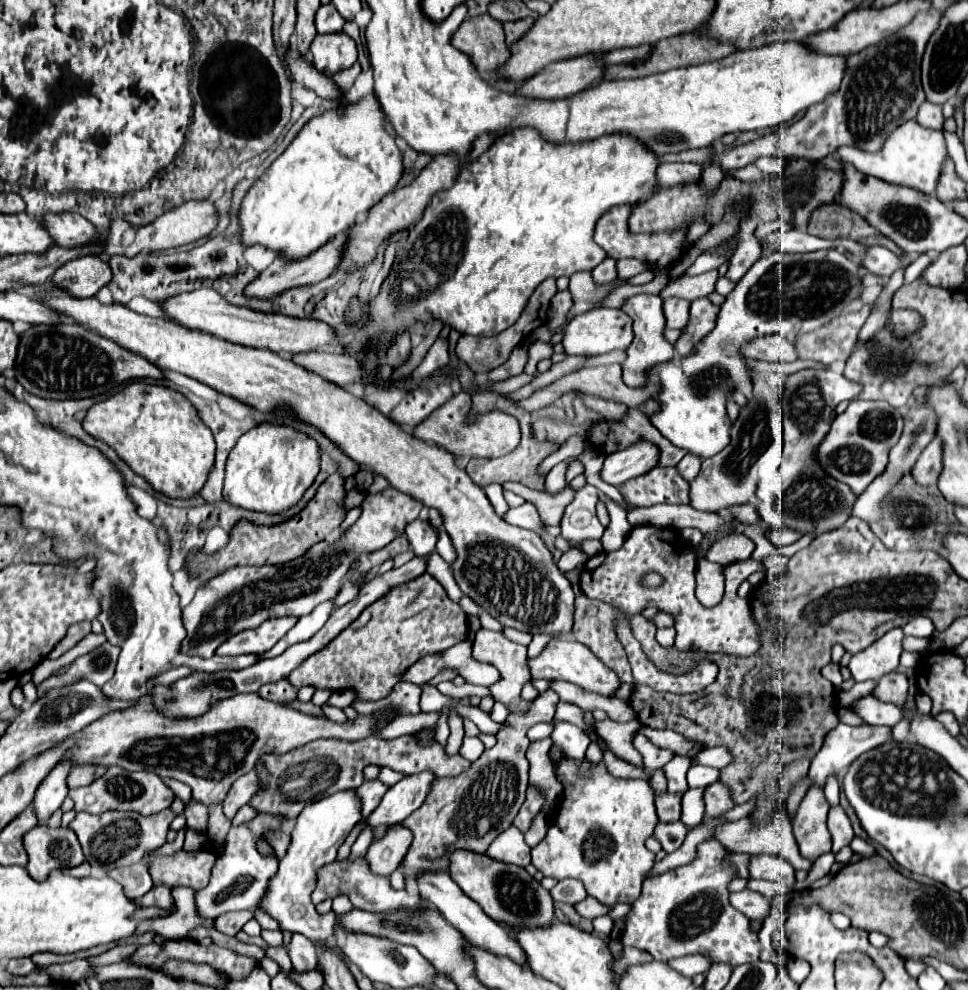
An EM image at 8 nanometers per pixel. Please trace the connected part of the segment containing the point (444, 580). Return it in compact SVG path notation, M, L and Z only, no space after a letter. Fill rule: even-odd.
M432 552L430 558L432 558L432 562L428 562L428 572L430 572L430 576L434 576L434 578L444 586L444 590L446 590L448 596L450 596L450 600L458 602L458 600L462 598L462 592L460 592L460 588L456 586L454 578L452 578L450 564L444 562L438 552Z

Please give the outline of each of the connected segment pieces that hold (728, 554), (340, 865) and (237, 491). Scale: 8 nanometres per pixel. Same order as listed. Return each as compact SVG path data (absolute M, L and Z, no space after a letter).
M732 534L726 536L718 542L712 544L712 548L708 550L706 558L714 560L718 564L728 564L732 560L746 560L752 556L754 552L754 542L750 538L746 538L744 534Z
M366 858L356 860L334 860L330 864L324 864L318 870L318 884L312 892L312 902L320 904L326 898L334 898L338 894L344 894L350 898L354 908L366 910L366 912L388 912L388 910L422 910L422 898L418 894L408 894L406 890L394 890L390 886L388 876L374 874L366 862Z
M260 424L246 432L228 456L224 500L252 512L282 514L300 502L304 492L312 486L318 470L320 450L314 440L308 440L290 426Z

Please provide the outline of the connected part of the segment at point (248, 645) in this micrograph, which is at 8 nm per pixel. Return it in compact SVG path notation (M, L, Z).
M294 616L288 618L270 618L268 622L262 622L258 628L244 630L228 642L220 644L216 654L220 656L238 656L238 654L254 654L254 652L266 652L270 650L298 620Z

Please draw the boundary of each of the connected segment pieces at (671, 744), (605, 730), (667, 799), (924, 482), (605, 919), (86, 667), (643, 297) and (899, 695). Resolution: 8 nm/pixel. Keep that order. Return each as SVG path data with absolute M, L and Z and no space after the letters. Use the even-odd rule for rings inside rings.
M642 726L638 732L648 736L652 744L656 744L660 748L668 748L674 754L700 754L702 750L706 750L704 746L700 746L700 744L692 742L692 740L684 740L684 736L680 736L680 734L672 732L672 730L652 730L652 728Z
M636 718L626 724L618 724L612 720L594 720L594 728L618 758L622 758L634 766L642 766L642 758L640 758L638 750L632 746L634 732L640 728L640 722L636 722Z
M664 792L664 794L656 796L656 810L658 810L660 822L680 820L680 800L682 800L682 794Z
M934 438L924 452L920 454L918 462L912 468L912 478L918 486L932 486L936 484L936 478L942 470L942 442L938 438Z
M600 916L600 918L596 918L592 924L594 924L594 930L596 930L598 934L602 934L602 936L610 936L610 932L612 932L612 928L614 928L614 920L612 920L610 916Z
M104 642L96 650L92 650L90 654L80 656L78 660L74 660L64 674L46 678L38 686L38 698L42 698L52 688L60 688L60 686L66 686L66 684L74 684L74 682L78 682L82 678L90 680L96 686L104 686L112 678L112 674L114 674L118 652L120 650L116 650L116 646Z
M636 294L626 300L622 310L634 320L634 340L632 340L630 348L626 350L628 358L622 364L624 382L630 388L642 388L648 382L646 374L650 368L654 368L662 362L670 362L674 358L674 346L664 338L666 320L664 320L664 312L662 312L662 298L652 296L652 294Z
M890 672L884 678L880 678L874 696L880 698L882 702L892 702L900 706L900 702L906 702L908 696L908 680L900 672Z

